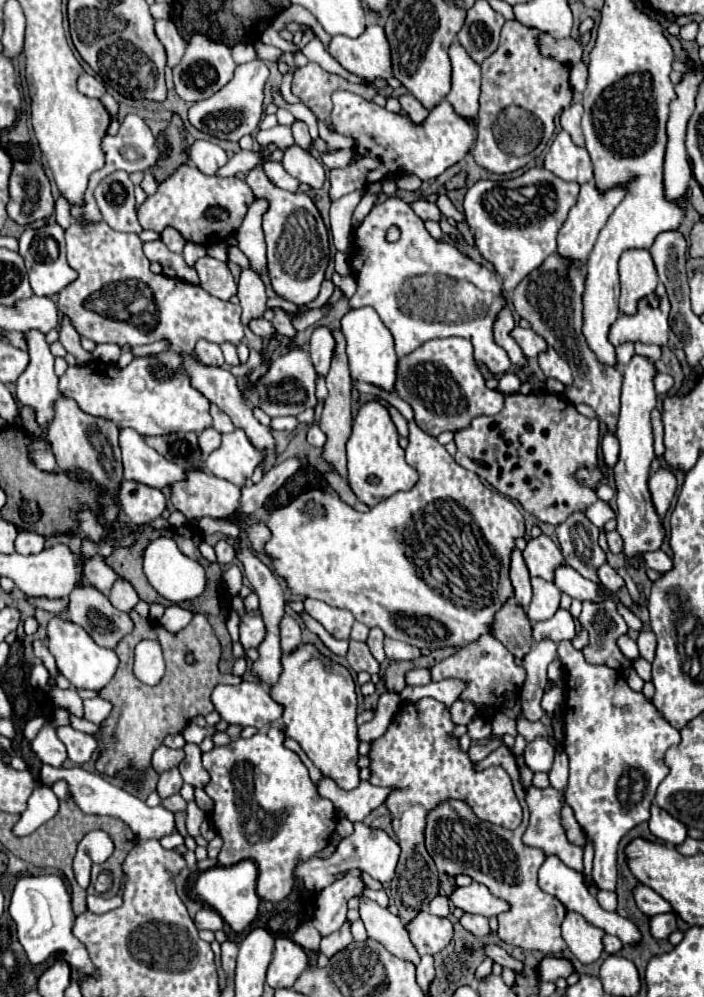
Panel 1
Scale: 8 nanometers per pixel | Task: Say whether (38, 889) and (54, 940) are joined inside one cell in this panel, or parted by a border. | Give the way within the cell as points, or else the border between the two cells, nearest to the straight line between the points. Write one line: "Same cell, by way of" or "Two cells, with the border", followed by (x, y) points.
Same cell, by way of (55, 910), (58, 929)

